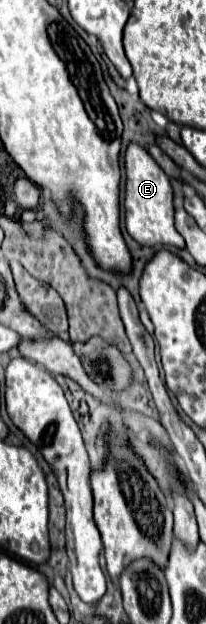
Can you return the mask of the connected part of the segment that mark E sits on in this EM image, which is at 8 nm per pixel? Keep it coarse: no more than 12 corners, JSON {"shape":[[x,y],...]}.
{"shape":[[145,147],[125,155],[125,227],[147,247],[185,249],[173,187]]}

